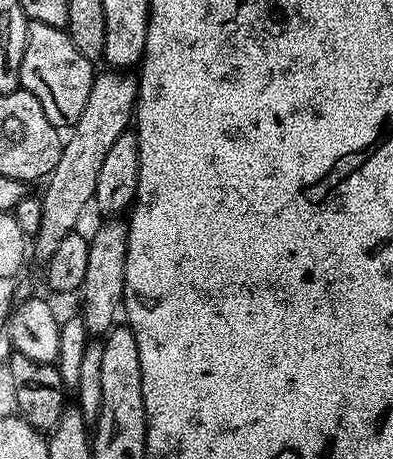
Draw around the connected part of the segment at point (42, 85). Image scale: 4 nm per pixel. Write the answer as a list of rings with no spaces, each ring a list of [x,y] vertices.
[[[28,21],[19,85],[33,96],[37,96],[41,108],[45,108],[45,116],[49,116],[56,128],[74,126],[81,112],[85,112],[85,104],[89,100],[96,73],[92,62],[81,56],[77,48],[73,48],[73,40],[69,40],[66,29]]]

